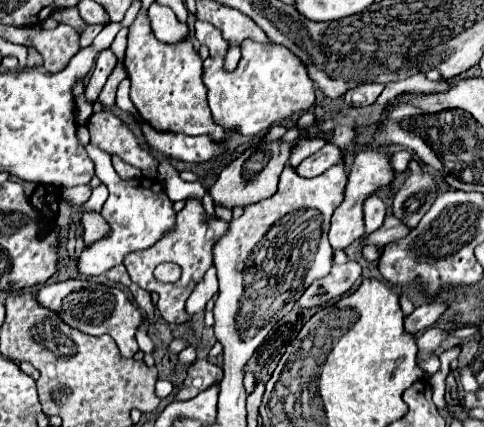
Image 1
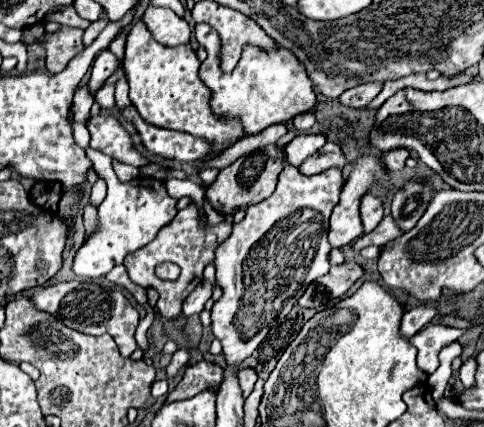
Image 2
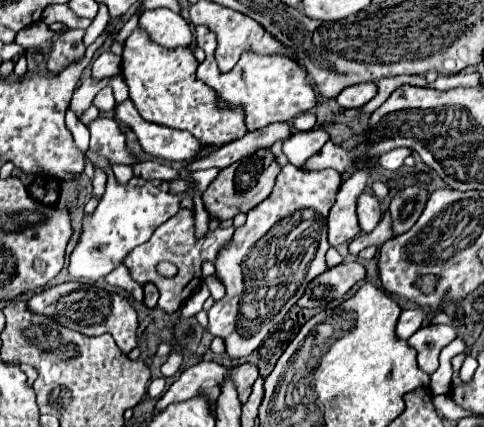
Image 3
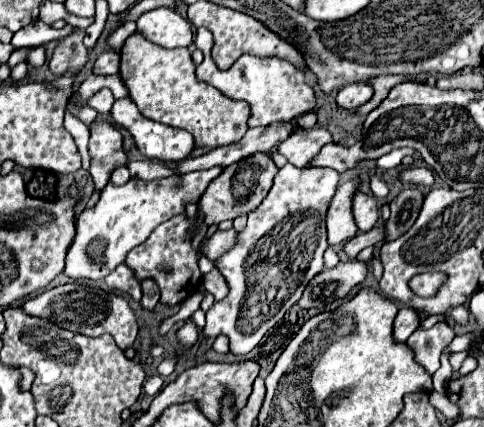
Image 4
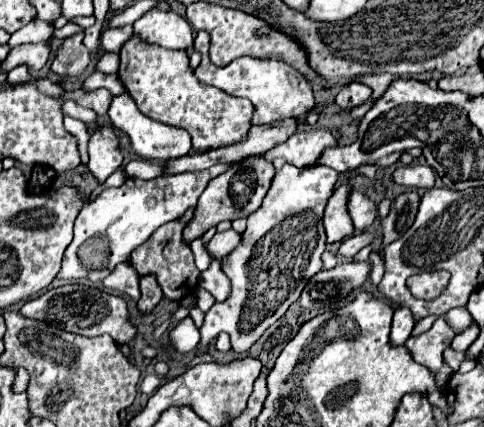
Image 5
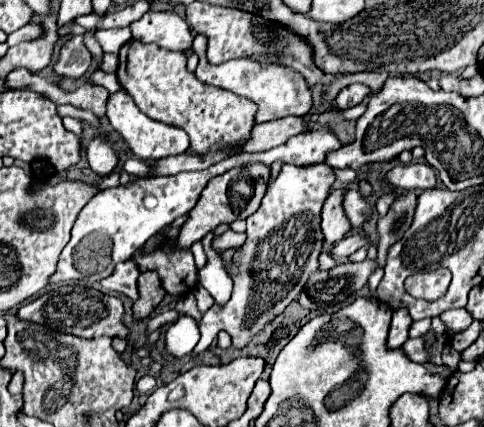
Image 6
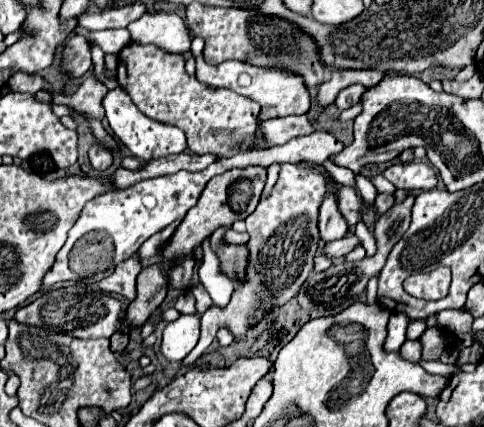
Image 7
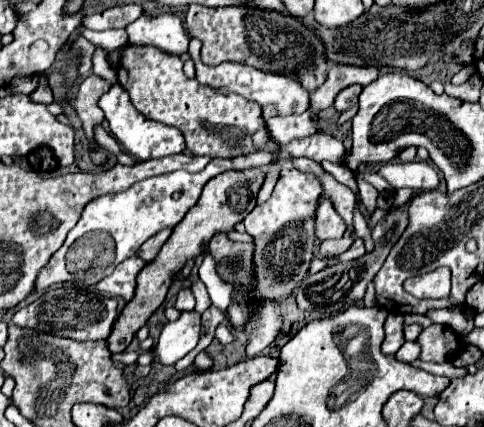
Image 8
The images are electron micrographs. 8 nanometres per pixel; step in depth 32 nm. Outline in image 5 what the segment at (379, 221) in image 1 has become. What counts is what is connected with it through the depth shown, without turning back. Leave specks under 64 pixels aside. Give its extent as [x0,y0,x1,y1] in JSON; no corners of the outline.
[348,192,378,232]

